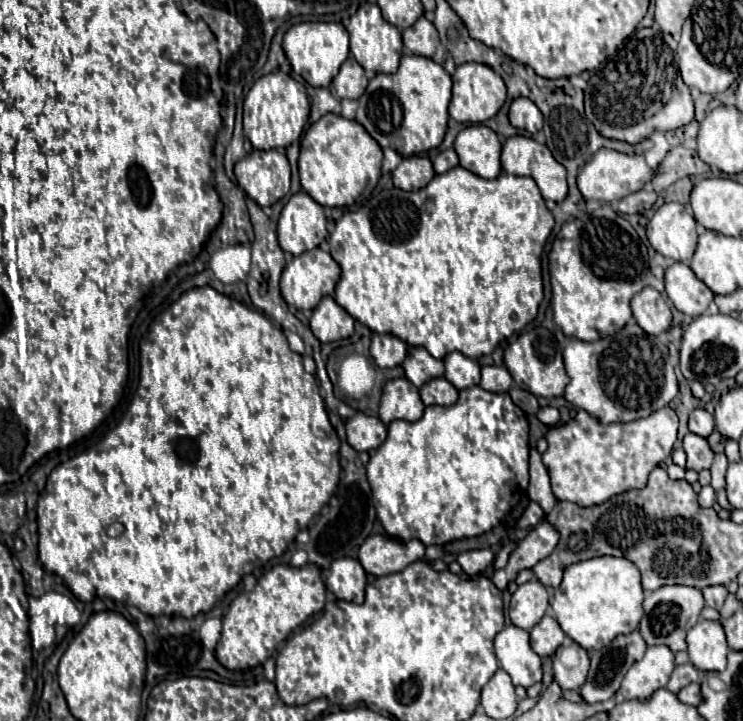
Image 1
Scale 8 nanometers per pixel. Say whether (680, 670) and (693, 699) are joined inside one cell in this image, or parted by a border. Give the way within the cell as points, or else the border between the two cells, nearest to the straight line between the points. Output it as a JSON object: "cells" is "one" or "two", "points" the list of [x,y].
{"cells":"two","points":[[676,694],[683,687],[686,687],[687,685],[690,685],[694,682],[700,682]]}

